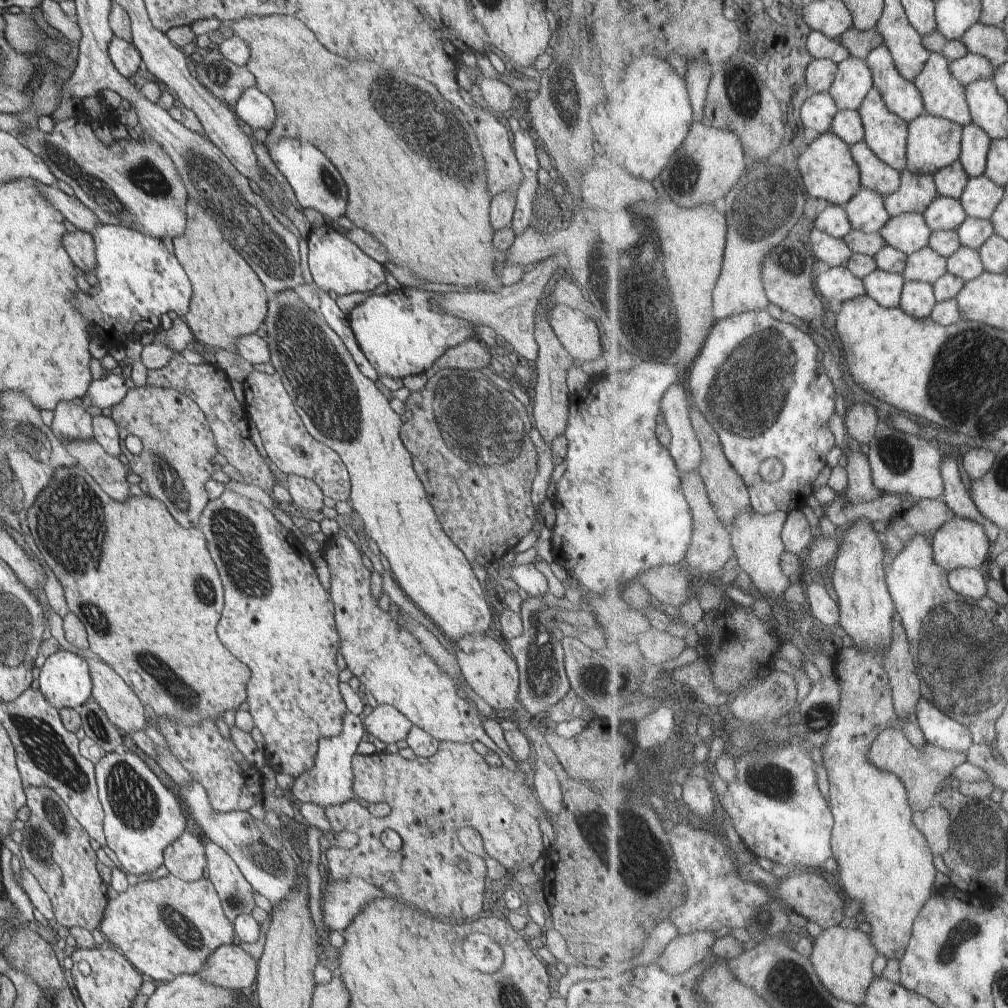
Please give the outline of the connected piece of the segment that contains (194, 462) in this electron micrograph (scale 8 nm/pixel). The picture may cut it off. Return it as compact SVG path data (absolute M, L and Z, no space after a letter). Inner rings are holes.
M146 384L140 388L128 389L126 396L111 408L111 417L119 428L119 437L122 440L121 453L126 456L132 473L140 476L139 488L144 495L159 498L184 528L198 527L202 511L210 500L206 486L214 472L211 460L214 460L215 454L218 453L203 408L195 399L177 390ZM127 436L138 436L138 440L141 440L142 451L138 452L138 455L133 455L126 449L124 440Z

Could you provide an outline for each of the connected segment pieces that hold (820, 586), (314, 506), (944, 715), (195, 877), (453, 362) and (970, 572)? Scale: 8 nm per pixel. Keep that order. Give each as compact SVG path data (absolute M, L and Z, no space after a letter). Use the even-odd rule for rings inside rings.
M824 582L813 583L808 588L808 597L812 601L813 611L823 626L834 627L841 622L843 606L838 598L832 596Z
M287 475L287 489L300 512L318 512L324 506L324 495L319 486L306 477Z
M926 696L918 705L917 712L928 740L934 744L953 751L967 753L977 743L974 731L968 725L951 717L949 713L942 710Z
M184 831L178 840L163 850L163 864L170 874L186 882L199 881L204 876L207 866L205 840Z
M470 339L461 345L449 348L436 362L437 370L463 368L464 371L477 372L485 365L490 367L492 350L484 344Z
M960 567L951 572L951 585L954 590L962 596L983 599L988 594L987 569L977 569L974 567Z

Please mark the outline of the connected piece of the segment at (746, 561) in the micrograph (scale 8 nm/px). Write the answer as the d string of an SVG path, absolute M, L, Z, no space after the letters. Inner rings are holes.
M786 511L766 514L745 512L738 515L735 523L732 524L740 566L753 576L756 582L753 586L754 589L761 590L768 598L771 598L771 596L784 596L796 580L791 576L786 576L784 570L782 570L782 556L787 551L783 532L789 522L789 514Z

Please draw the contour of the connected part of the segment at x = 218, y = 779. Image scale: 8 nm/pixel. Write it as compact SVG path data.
M157 717L157 726L170 752L185 766L193 780L206 789L215 811L248 811L252 806L262 804L266 770L251 765L235 747L234 741L220 734L214 719L206 719L199 725L188 726L174 719Z

